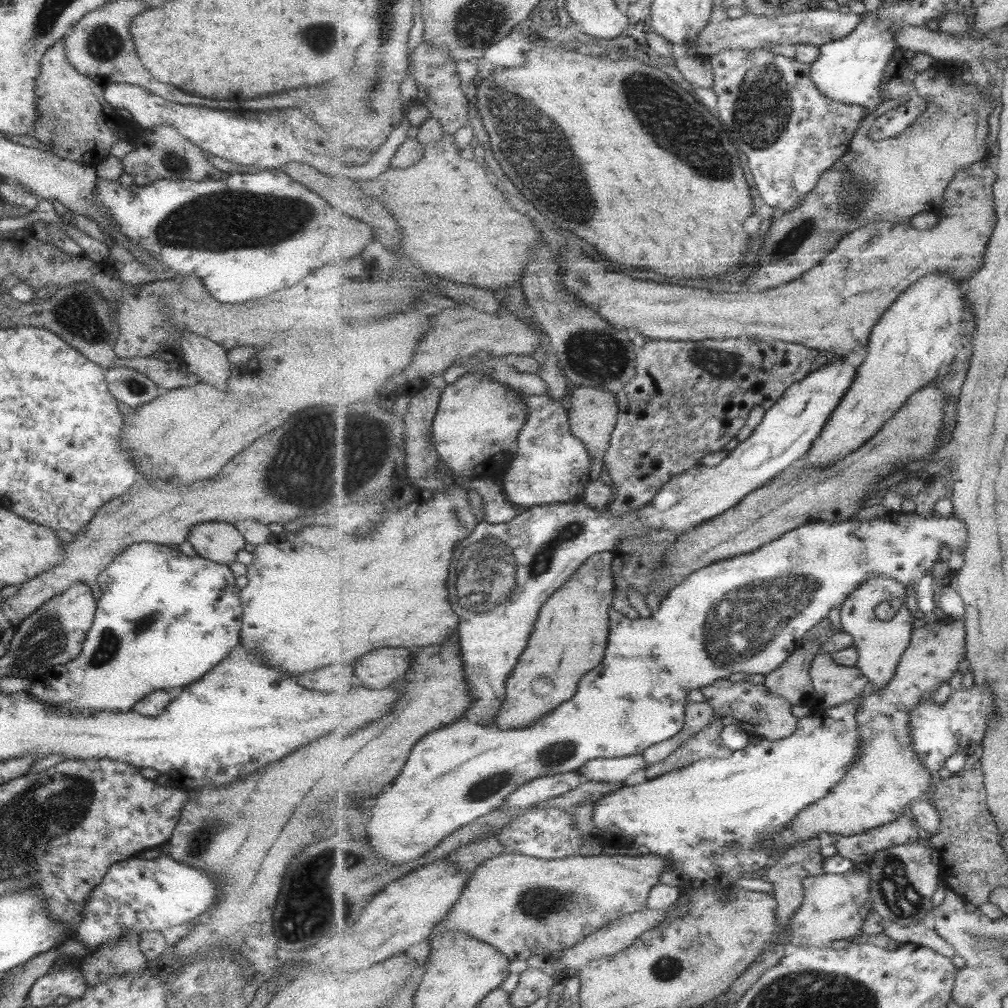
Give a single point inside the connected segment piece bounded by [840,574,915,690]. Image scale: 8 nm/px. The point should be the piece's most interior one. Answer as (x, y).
(881, 644)

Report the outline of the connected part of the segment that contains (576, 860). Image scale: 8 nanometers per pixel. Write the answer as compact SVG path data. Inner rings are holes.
M506 852L490 858L468 877L463 895L452 910L453 916L445 924L440 924L441 932L455 928L463 930L476 939L492 944L505 953L510 961L525 961L534 954L551 960L553 952L574 947L582 938L607 926L609 921L616 922L622 916L647 908L649 896L661 882L661 874L667 868L675 870L667 857L651 852L638 857L617 852L616 855L573 855L556 859Z

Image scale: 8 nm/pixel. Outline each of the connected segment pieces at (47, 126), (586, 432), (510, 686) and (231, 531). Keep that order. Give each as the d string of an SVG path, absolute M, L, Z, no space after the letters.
M64 37L55 41L53 46L50 46L40 60L39 76L35 79L36 92L36 109L37 120L34 122L32 134L39 142L49 146L53 152L51 154L59 158L75 161L81 164L89 164L94 166L100 160L109 155L109 149L118 140L116 130L121 129L125 133L124 141L131 145L131 138L135 136L133 128L135 122L132 118L123 118L117 115L115 109L105 102L102 89L95 84L90 77L83 76L78 73L72 64L69 64L65 54Z
M574 386L570 396L571 407L568 410L570 428L577 438L580 438L587 446L592 456L592 471L590 476L593 480L599 479L603 468L605 468L604 456L609 450L612 432L616 429L619 418L620 404L616 394L605 389Z
M601 552L591 556L574 572L574 575L557 589L547 602L543 603L536 628L529 639L528 647L520 656L516 670L510 673L506 682L507 699L496 716L495 726L502 729L527 728L545 715L552 713L565 701L570 701L577 692L581 677L589 670L599 666L608 652L611 631L610 608L615 596L616 578L614 576L615 552Z
M217 521L192 526L186 541L195 549L197 556L222 565L233 563L237 550L243 550L246 545L233 524Z

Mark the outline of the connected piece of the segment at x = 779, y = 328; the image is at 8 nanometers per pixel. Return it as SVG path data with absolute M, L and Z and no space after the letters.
M983 159L978 163L973 163L970 167L964 168L959 171L949 183L947 194L945 196L946 203L950 206L950 209L945 205L945 211L940 212L940 221L935 228L919 230L909 223L893 223L889 221L877 221L866 225L857 225L852 228L845 236L841 238L840 242L836 244L836 247L827 258L825 258L812 270L805 272L805 275L801 276L801 279L791 281L776 287L773 289L763 290L762 292L755 292L754 290L724 290L723 294L713 294L707 290L697 290L697 288L685 288L685 286L669 286L669 284L655 284L655 282L645 282L645 280L635 280L631 276L623 276L623 274L617 274L617 272L605 272L605 264L599 264L599 262L591 262L583 252L577 252L577 250L571 250L567 248L563 254L563 268L561 268L559 274L561 274L561 282L565 285L567 291L575 295L575 299L579 300L579 303L583 307L589 307L593 311L597 311L603 319L609 321L615 328L627 328L638 330L641 334L645 335L649 340L671 340L671 341L701 341L706 339L712 340L726 340L735 339L747 334L751 339L756 340L781 340L784 342L793 342L795 344L803 344L811 349L817 349L818 351L827 351L829 354L834 354L835 357L840 358L857 358L864 354L864 351L868 348L868 344L871 340L873 327L876 326L879 320L884 316L885 312L889 311L889 308L896 302L896 299L909 289L909 286L913 286L915 282L921 280L923 276L927 276L929 273L942 272L947 273L947 276L953 276L955 280L959 281L960 285L963 285L965 281L970 280L975 271L984 266L985 253L988 250L989 241L992 239L992 234L996 228L998 216L996 213L996 204L994 199L994 184L998 180L998 174L996 170L991 168L991 164Z

